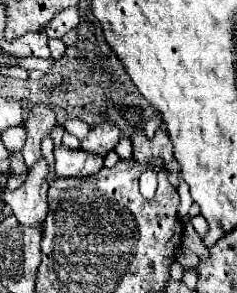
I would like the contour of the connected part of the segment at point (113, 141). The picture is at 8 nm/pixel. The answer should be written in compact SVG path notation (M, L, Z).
M105 120L105 122L91 128L91 132L81 142L81 150L105 156L109 150L113 150L117 146L119 138L121 138L119 126L113 124L111 120Z

